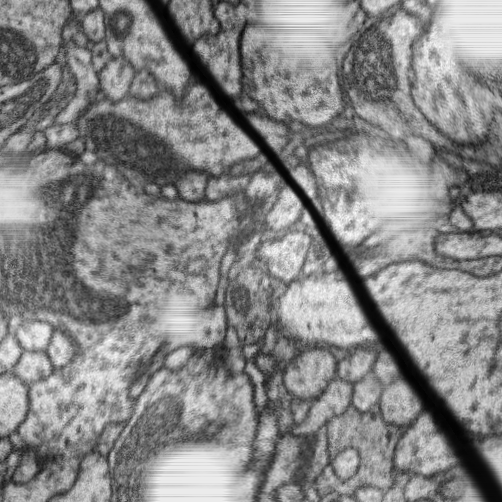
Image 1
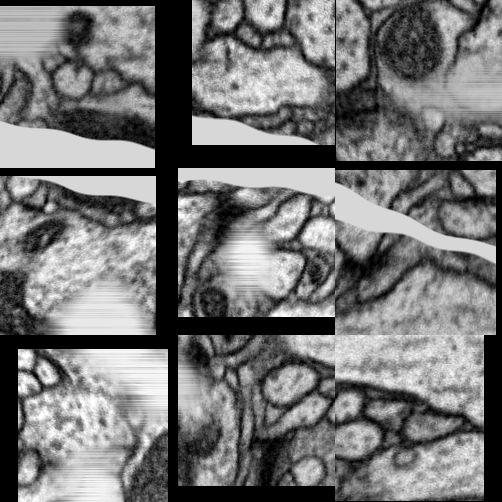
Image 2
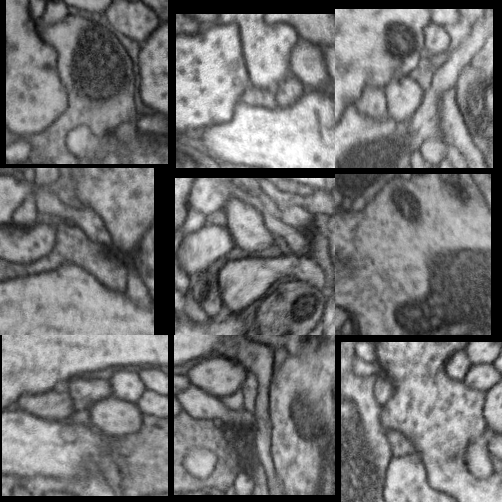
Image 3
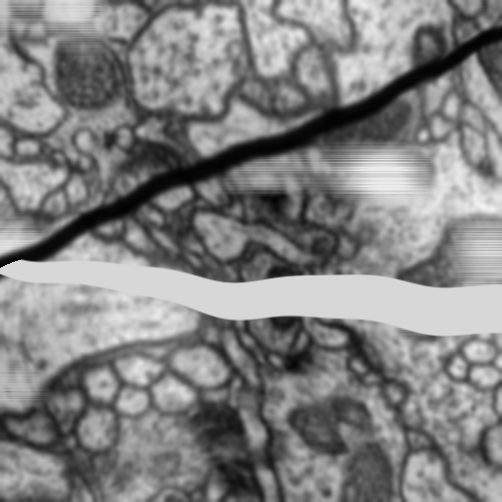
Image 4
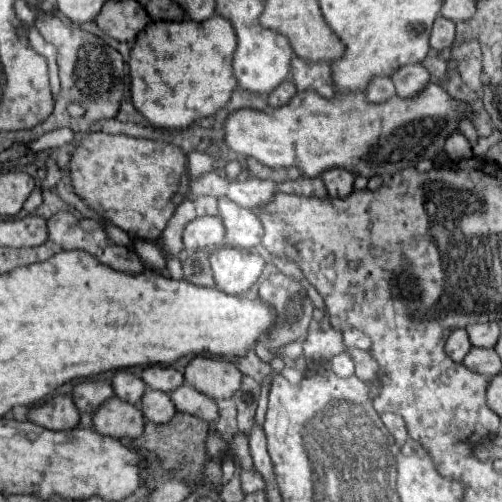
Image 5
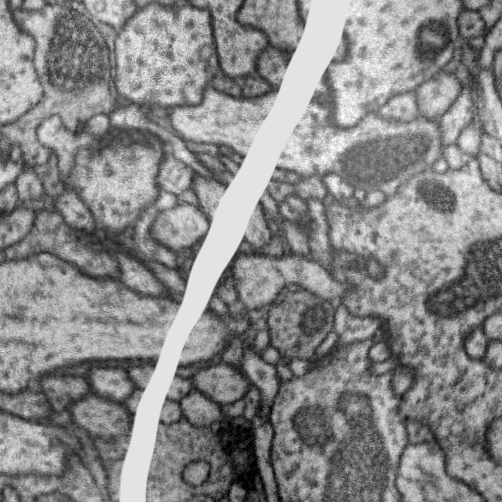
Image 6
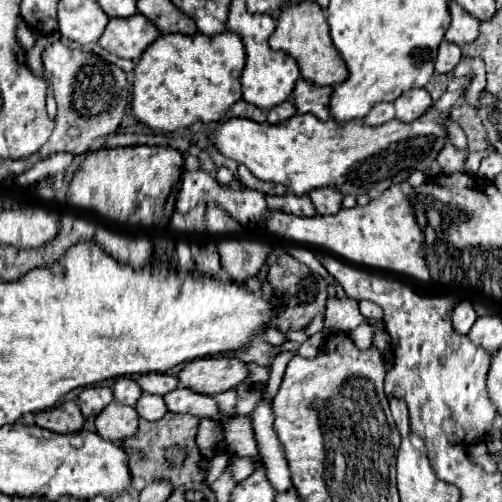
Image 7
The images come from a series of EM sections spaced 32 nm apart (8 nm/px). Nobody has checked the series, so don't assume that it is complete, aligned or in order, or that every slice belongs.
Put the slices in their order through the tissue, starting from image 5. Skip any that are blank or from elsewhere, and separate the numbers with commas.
5, 7, 1, 2, 3, 6, 4

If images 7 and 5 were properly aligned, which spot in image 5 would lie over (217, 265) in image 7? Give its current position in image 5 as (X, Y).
(210, 283)

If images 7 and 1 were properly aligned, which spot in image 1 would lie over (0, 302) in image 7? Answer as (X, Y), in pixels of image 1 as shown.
(488, 289)

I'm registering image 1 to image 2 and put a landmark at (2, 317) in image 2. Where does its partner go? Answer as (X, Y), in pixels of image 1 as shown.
(51, 289)

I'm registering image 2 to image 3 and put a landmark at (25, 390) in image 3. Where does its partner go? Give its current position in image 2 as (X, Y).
(459, 409)

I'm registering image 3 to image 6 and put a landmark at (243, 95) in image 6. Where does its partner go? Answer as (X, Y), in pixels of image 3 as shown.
(276, 104)

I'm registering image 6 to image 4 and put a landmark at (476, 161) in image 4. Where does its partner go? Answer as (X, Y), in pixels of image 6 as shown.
(496, 188)

